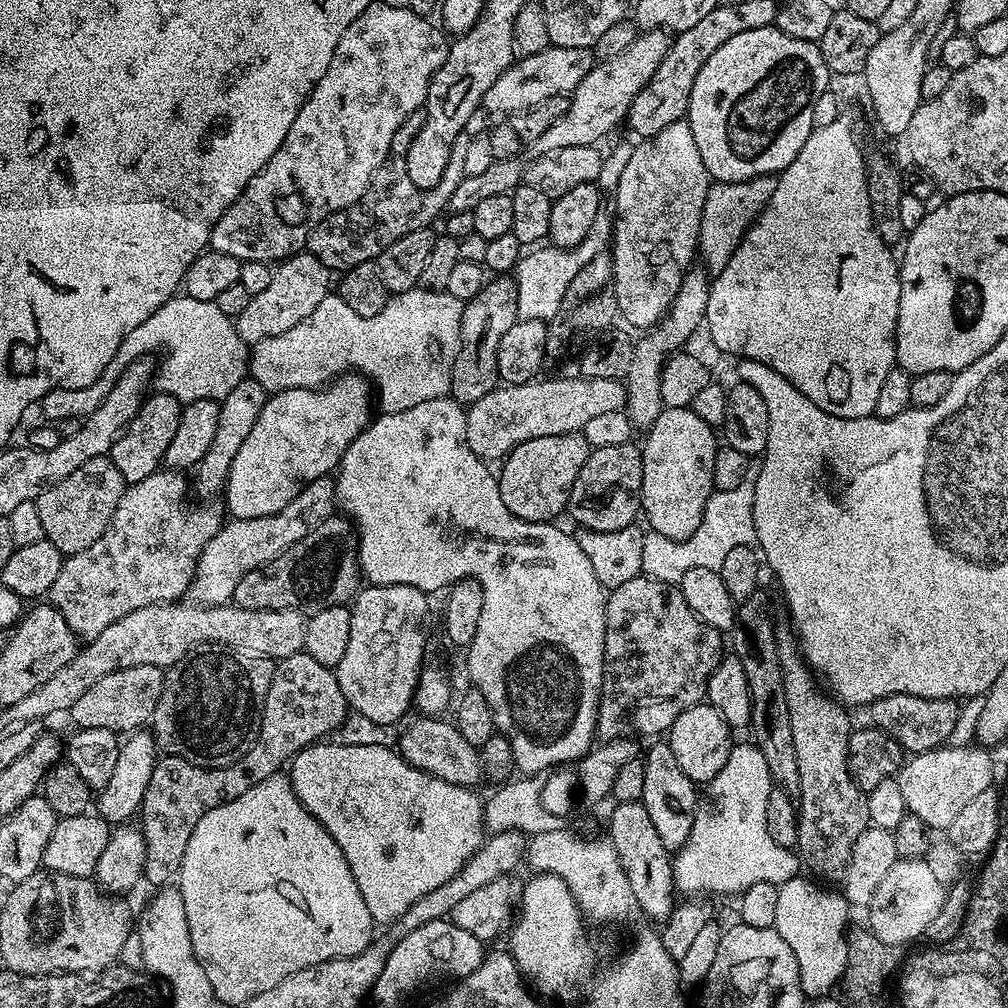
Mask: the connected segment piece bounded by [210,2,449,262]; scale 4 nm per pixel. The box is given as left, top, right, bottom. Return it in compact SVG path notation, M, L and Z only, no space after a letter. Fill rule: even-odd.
M372 2L346 26L326 74L312 87L282 146L278 146L270 162L241 190L239 198L212 228L211 251L230 254L241 262L283 262L307 245L308 236L327 216L359 205L365 199L368 179L375 174L380 160L390 156L398 126L402 126L410 113L423 109L428 98L428 83L448 53L445 33L431 22L429 17L419 16L410 8Z

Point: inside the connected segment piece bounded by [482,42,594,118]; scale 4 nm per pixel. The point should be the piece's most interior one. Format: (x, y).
(557, 70)

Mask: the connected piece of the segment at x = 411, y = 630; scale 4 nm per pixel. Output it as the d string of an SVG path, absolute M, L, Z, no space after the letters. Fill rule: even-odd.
M372 584L357 591L350 604L350 642L346 654L334 669L342 694L353 713L361 712L372 724L392 724L413 707L416 687L425 667L424 651L428 648L428 593L409 584Z

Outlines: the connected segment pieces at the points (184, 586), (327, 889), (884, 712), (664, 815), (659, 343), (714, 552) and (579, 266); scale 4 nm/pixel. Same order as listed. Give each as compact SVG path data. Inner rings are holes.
M161 470L150 474L150 478L142 478L142 482L127 485L118 502L118 510L114 510L114 518L102 538L77 556L65 559L52 587L50 603L59 610L81 641L95 639L111 624L126 619L132 611L152 604L179 601L183 597L180 595L191 589L196 561L208 543L220 533L222 519L212 508L188 508L184 499L188 496L188 488L190 492L190 484L184 481L184 476L180 470Z
M277 774L269 780L258 782L246 794L234 798L234 802L218 806L210 810L200 819L194 834L190 838L190 846L186 846L184 861L178 873L180 896L186 906L186 922L190 930L190 938L194 946L194 954L200 960L200 965L206 970L206 978L210 978L210 986L214 986L214 994L225 1006L243 1006L250 998L278 986L290 974L327 960L341 960L343 956L357 956L365 952L372 943L373 933L368 933L368 927L373 927L374 921L362 894L356 885L354 874L346 862L343 850L334 842L334 838L306 810L304 803L292 789L291 779L287 775Z
M905 692L878 698L866 708L867 723L883 732L893 745L900 747L901 744L908 754L935 752L937 748L945 745L956 728L960 710L961 705L952 698L926 698Z
M671 743L654 745L649 750L648 756L646 752L643 761L646 770L646 786L642 803L646 806L646 814L650 814L654 827L662 838L662 846L666 846L669 854L675 854L683 848L694 826L698 803L697 785L678 766Z
M700 266L689 267L678 286L678 294L674 294L668 311L664 313L662 319L651 331L641 335L644 337L640 341L638 339L635 341L634 355L626 373L626 391L628 394L626 411L637 429L647 430L651 428L653 422L658 418L658 414L662 410L660 378L666 371L666 361L673 354L681 351L687 345L684 343L699 328L701 331L706 320L709 287L709 273Z
M746 479L742 482L742 486L734 486L734 490L713 491L712 497L708 499L704 507L698 530L685 541L673 541L666 539L664 535L658 535L657 532L649 531L648 536L642 542L640 552L641 571L658 581L676 584L679 583L681 574L686 570L700 568L720 569L723 560L726 559L726 553L734 550L734 546L755 545L757 543L756 527L754 526L755 489L755 483L751 479Z
M601 206L598 218L594 218L594 226L590 234L576 248L557 248L540 246L521 259L514 272L516 282L516 310L525 320L551 321L560 311L560 304L566 294L566 286L570 280L582 270L594 254L605 251L614 235L614 212L611 207Z

